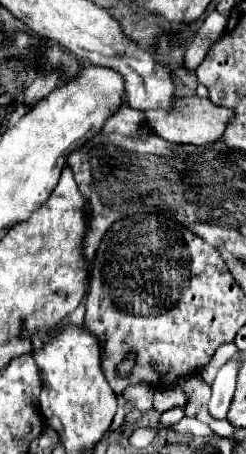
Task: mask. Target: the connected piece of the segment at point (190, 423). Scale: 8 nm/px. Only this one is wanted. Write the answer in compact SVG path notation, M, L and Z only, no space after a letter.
M185 416L179 423L167 428L180 433L192 433L195 436L211 437L215 435L207 424L204 424L193 417Z

